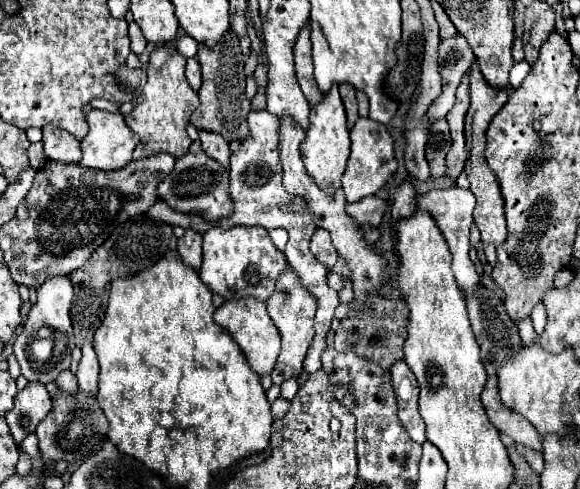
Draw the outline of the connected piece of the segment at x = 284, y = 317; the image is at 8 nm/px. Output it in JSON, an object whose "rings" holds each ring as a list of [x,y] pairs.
{"rings":[[[287,268],[285,274],[281,274],[281,280],[277,280],[277,288],[275,288],[273,296],[267,300],[267,312],[281,336],[281,352],[279,352],[277,364],[271,372],[273,384],[281,384],[287,378],[297,378],[303,372],[303,358],[315,336],[315,330],[313,330],[315,308],[317,308],[317,304],[315,304],[313,296],[309,296],[309,292],[303,292],[303,288],[297,284],[297,276],[293,276],[293,270]]]}

